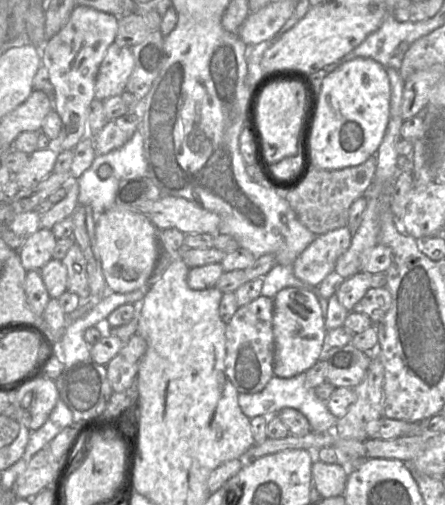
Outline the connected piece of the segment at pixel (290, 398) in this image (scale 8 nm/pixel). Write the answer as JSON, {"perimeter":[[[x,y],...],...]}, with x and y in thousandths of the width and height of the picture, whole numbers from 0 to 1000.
{"perimeter":[[[685,737],[654,749],[629,749],[616,743],[589,774],[569,780],[537,778],[535,798],[544,816],[560,830],[578,824],[607,826],[638,808],[667,810],[692,830],[699,851],[708,855],[746,853],[760,834],[737,812],[735,796],[715,790],[708,770],[690,766]]]}

